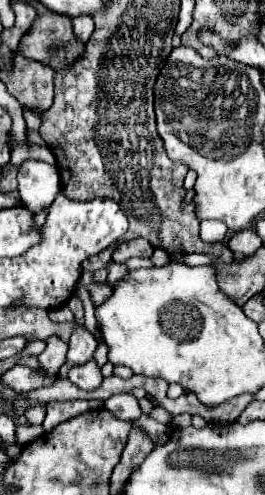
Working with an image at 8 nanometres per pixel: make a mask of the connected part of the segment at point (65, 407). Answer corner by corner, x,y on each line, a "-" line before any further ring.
50,401
46,405
48,413
46,419
42,423
42,427
46,431
52,431
56,425
74,419
86,411
94,411
94,409
102,409
104,403
102,401

